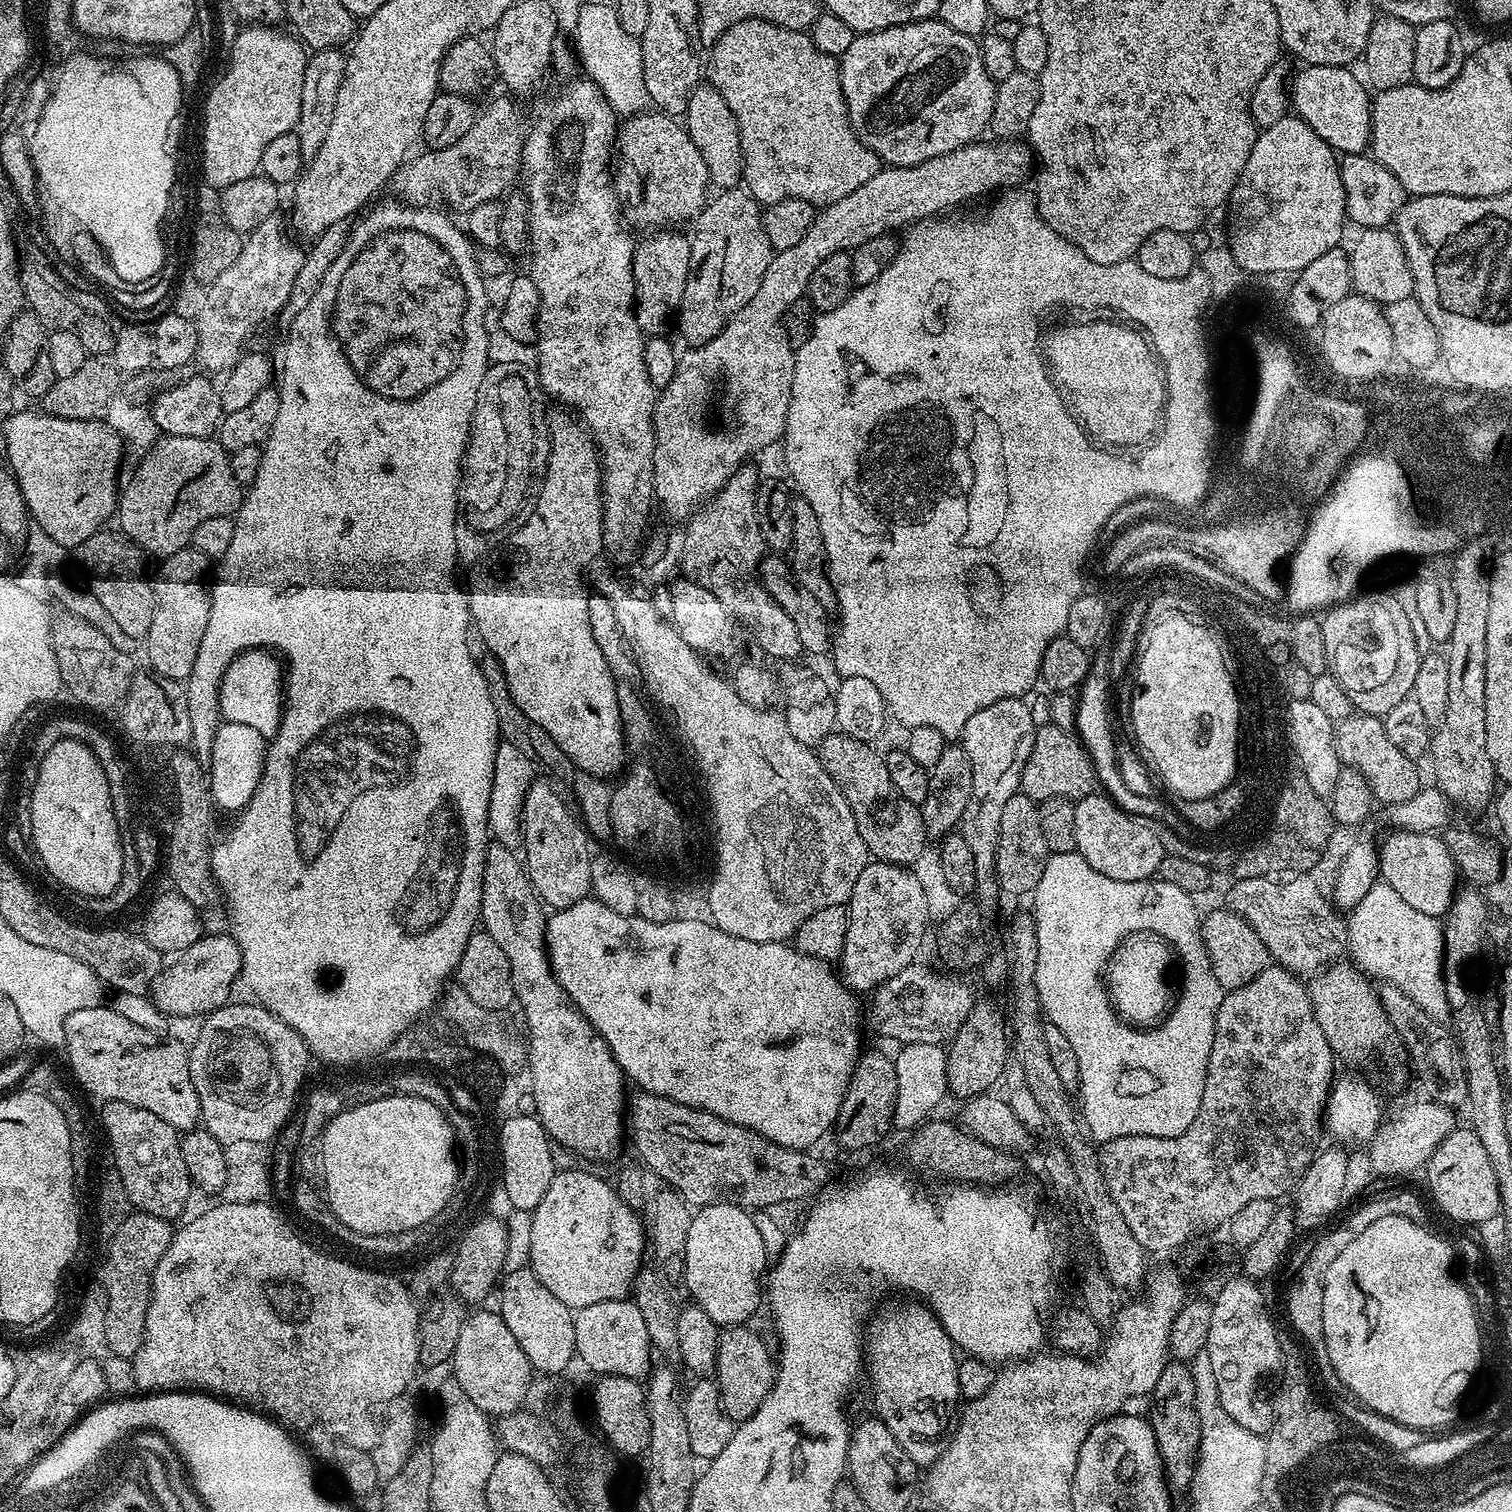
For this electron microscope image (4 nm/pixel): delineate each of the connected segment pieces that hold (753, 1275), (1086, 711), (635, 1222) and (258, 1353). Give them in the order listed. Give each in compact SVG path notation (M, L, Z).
M735 1202L711 1204L693 1215L690 1234L686 1234L684 1288L715 1324L740 1326L751 1321L748 1319L759 1310L760 1304L762 1308L759 1276L765 1275L769 1260L751 1211Z
M1099 657L1099 659L1100 664L1095 664L1096 668L1089 664L1084 683L1078 689L1075 735L1088 736L1088 742L1084 747L1088 749L1088 756L1092 759L1092 765L1096 771L1096 779L1102 785L1103 791L1117 804L1135 815L1145 818L1156 816L1160 812L1159 806L1151 799L1136 797L1132 794L1119 774L1119 766L1116 763L1118 739L1116 740L1115 734L1109 731L1112 712L1108 709L1108 699L1114 694L1114 688L1107 681L1108 668L1104 668L1104 658Z
M576 1168L570 1169L569 1172L560 1170L557 1171L556 1177L550 1182L550 1190L546 1190L546 1198L542 1198L542 1202L538 1202L538 1206L532 1209L530 1213L532 1225L528 1228L528 1256L532 1259L530 1261L532 1273L538 1278L538 1282L542 1282L542 1286L546 1286L546 1290L550 1290L550 1294L554 1294L554 1298L559 1298L561 1302L566 1302L566 1306L573 1310L594 1306L594 1302L625 1299L632 1291L632 1283L636 1281L637 1272L641 1271L642 1268L640 1259L644 1256L644 1246L646 1250L645 1225L644 1228L640 1225L640 1220L636 1217L635 1210L624 1201L627 1199L613 1185L612 1188L602 1177L595 1176L592 1172L579 1172Z
M216 1202L213 1208L205 1210L201 1216L193 1218L189 1224L181 1223L175 1229L172 1240L169 1246L166 1247L165 1253L162 1254L161 1261L158 1262L157 1268L152 1275L152 1297L150 1298L150 1306L145 1320L144 1341L141 1343L141 1348L138 1349L136 1355L131 1358L133 1366L133 1374L136 1379L136 1388L144 1394L163 1394L166 1392L182 1392L185 1394L207 1394L213 1398L223 1398L225 1401L231 1402L236 1406L247 1406L249 1409L255 1410L260 1414L267 1414L273 1421L279 1422L285 1429L293 1430L292 1428L312 1428L315 1424L321 1424L326 1431L332 1435L332 1438L346 1442L350 1446L358 1446L358 1450L366 1450L371 1452L374 1446L378 1446L380 1441L380 1428L378 1420L376 1424L375 1412L383 1409L385 1406L398 1399L399 1396L405 1395L409 1390L408 1387L412 1384L412 1379L415 1378L416 1372L420 1368L420 1318L422 1315L421 1309L416 1309L417 1301L414 1299L410 1288L407 1288L402 1281L396 1276L391 1276L388 1272L371 1272L368 1268L359 1268L356 1264L351 1264L348 1260L339 1260L336 1256L327 1256L324 1252L319 1252L312 1244L307 1244L274 1209L271 1208L271 1203L260 1204L225 1204Z

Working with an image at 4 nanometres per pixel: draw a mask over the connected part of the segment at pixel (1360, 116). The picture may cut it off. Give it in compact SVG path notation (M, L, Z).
M1309 64L1301 69L1290 80L1291 111L1304 120L1322 142L1329 144L1333 152L1363 153L1372 139L1372 100L1365 81L1359 75L1356 77L1351 67Z

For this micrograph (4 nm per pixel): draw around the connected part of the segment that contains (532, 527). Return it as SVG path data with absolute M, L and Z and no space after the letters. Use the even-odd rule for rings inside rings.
M559 410L560 412L551 413L547 421L547 440L549 442L549 462L546 471L543 473L544 485L538 488L535 493L535 503L531 505L531 512L526 518L522 527L509 534L508 539L493 552L480 560L479 563L471 569L472 581L466 584L468 593L468 609L472 619L477 619L480 624L480 630L487 637L488 644L495 648L497 652L497 663L500 663L506 678L506 686L510 690L510 698L518 710L531 724L542 726L550 738L562 748L562 753L566 754L568 764L575 766L579 771L588 772L595 778L608 778L612 776L620 767L625 767L624 754L626 755L626 737L623 730L623 724L619 716L619 694L618 681L612 676L610 666L607 665L606 658L602 656L602 651L598 650L598 642L594 642L594 633L590 630L590 610L588 609L588 597L590 595L589 585L586 583L586 573L589 571L588 563L597 555L601 555L604 547L604 493L602 491L602 469L600 458L595 440L592 439L587 428L580 423L579 419L571 411Z

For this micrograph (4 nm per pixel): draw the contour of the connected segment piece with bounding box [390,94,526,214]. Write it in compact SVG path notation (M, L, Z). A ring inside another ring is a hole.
M503 95L485 112L483 109L477 115L474 126L470 126L470 130L466 130L466 134L462 134L458 142L435 151L428 150L425 156L401 164L390 181L390 188L397 192L393 193L412 206L431 205L431 200L441 196L448 200L447 207L453 213L460 214L474 210L474 206L482 206L482 202L500 200L515 180L517 183L526 131L526 120L520 117L520 112L512 101L515 99L511 95Z

